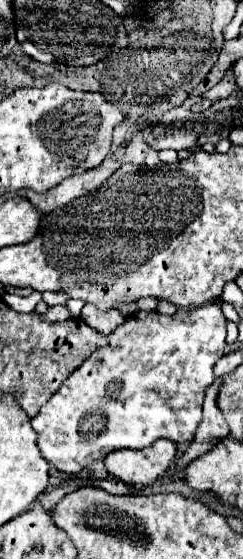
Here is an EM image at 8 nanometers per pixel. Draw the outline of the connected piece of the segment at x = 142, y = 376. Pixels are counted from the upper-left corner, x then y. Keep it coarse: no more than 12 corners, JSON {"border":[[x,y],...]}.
{"border":[[218,304],[136,312],[32,428],[66,474],[190,442]]}

